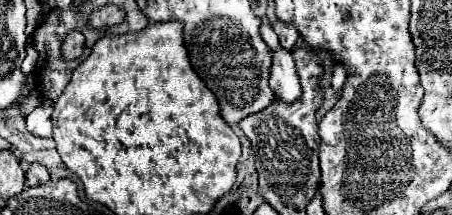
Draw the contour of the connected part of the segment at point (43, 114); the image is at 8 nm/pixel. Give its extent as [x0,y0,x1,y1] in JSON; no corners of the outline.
[27,105,51,137]

